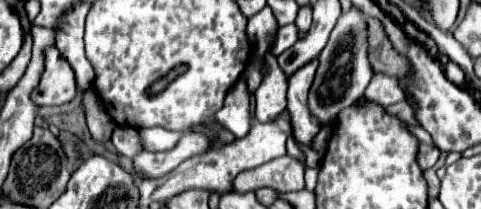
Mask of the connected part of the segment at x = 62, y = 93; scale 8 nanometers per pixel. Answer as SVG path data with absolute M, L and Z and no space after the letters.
M53 47L45 53L45 71L33 93L37 105L63 105L75 97L75 75L71 65Z

